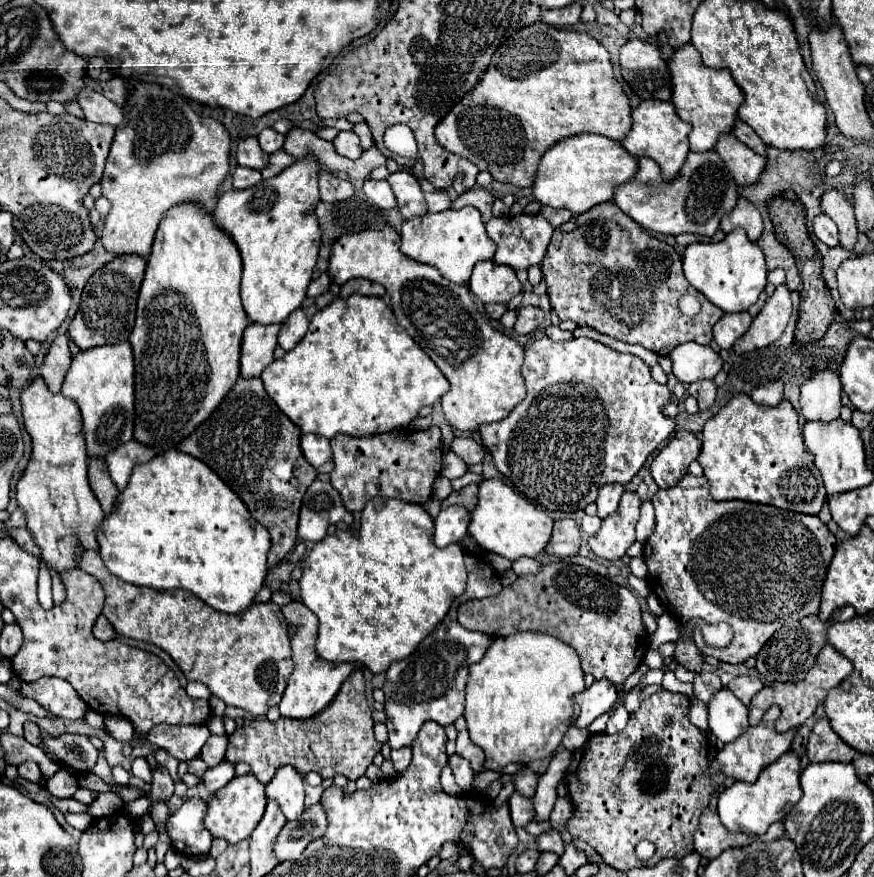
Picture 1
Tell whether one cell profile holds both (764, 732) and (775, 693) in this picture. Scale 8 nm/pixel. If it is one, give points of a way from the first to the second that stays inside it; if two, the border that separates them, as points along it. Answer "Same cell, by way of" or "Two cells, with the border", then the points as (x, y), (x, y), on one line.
Two cells, with the border (750, 726), (762, 723), (765, 713), (772, 706), (779, 706), (781, 714), (776, 720), (775, 729), (785, 732), (789, 731), (789, 729), (797, 728)

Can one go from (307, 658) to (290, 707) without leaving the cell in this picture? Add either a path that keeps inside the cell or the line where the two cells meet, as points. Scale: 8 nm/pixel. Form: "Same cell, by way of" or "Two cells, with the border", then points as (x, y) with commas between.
Same cell, by way of (296, 688)

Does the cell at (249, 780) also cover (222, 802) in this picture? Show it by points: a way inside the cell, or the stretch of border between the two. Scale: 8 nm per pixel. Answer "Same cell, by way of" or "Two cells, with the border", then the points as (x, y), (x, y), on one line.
Same cell, by way of (228, 793)

